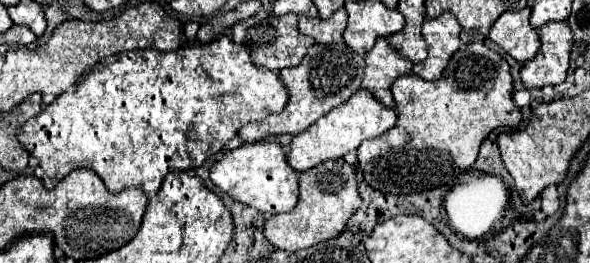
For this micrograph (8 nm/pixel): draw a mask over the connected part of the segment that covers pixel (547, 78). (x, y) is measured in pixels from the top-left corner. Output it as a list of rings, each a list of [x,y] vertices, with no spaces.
[[[545,23],[539,27],[541,35],[541,49],[535,59],[523,63],[521,79],[527,89],[545,87],[545,85],[559,85],[565,81],[569,69],[569,55],[571,55],[571,29],[567,23]]]

